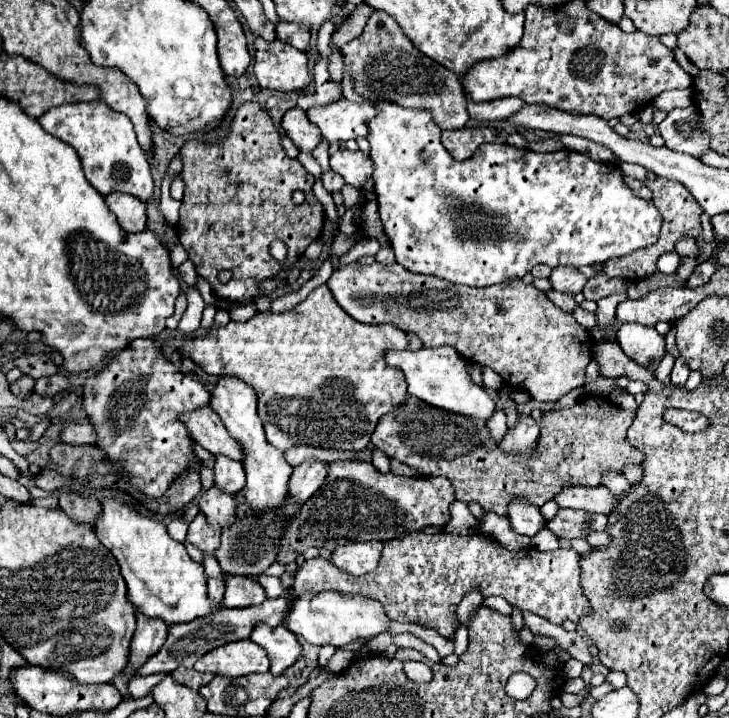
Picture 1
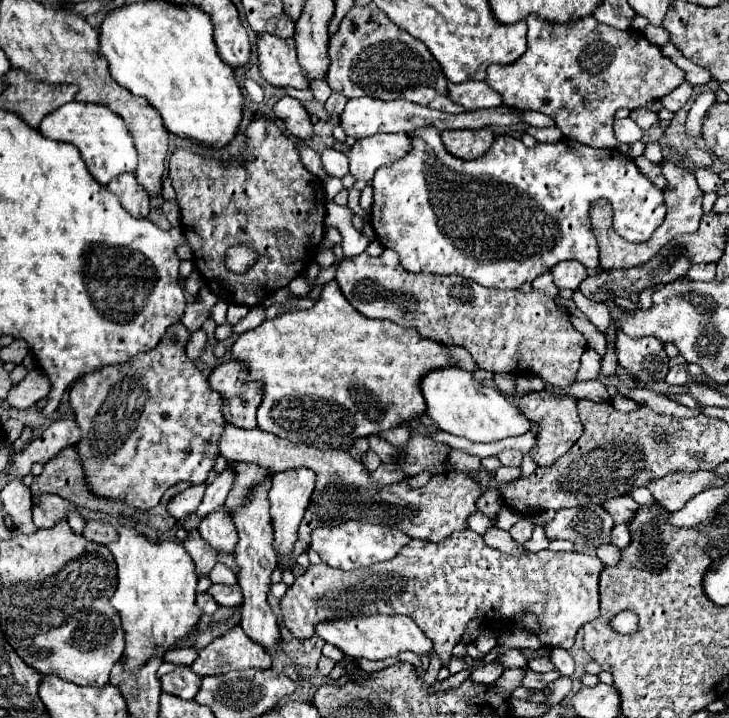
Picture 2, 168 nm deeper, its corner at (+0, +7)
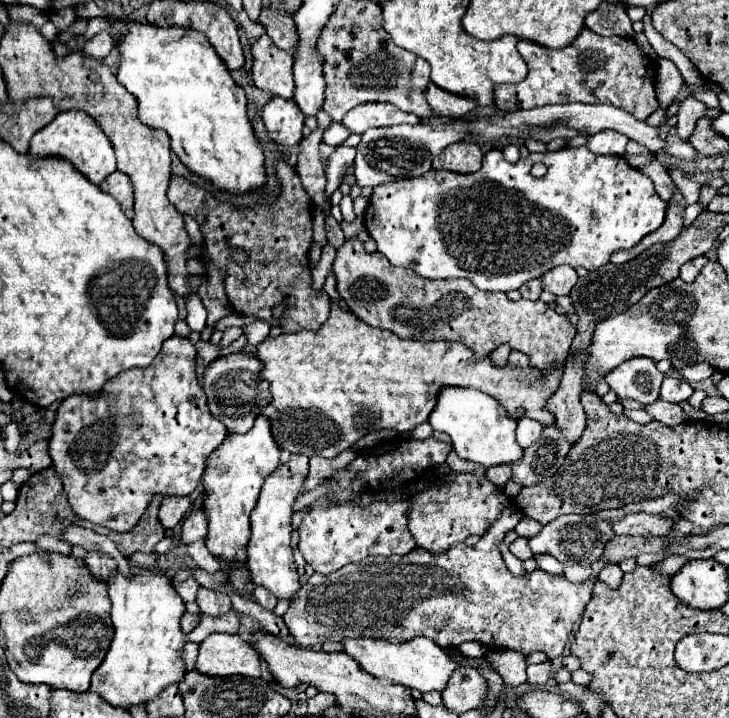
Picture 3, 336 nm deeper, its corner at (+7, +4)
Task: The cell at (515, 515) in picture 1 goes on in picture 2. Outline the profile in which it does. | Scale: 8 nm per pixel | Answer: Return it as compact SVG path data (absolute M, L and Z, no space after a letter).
M520 519L512 529L510 529L510 535L516 543L526 543L530 537L532 537L532 523L528 519Z

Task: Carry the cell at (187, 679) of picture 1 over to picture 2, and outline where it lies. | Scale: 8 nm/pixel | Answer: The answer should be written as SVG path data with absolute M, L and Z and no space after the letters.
M184 667L184 669L176 669L168 675L162 675L160 677L160 687L164 693L170 693L170 695L176 695L180 699L194 699L198 687L200 687L200 677L196 677L190 667Z

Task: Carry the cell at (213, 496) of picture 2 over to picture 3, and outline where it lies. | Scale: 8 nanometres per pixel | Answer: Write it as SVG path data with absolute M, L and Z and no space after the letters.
M203 506L201 508L193 508L189 512L189 516L183 520L181 542L189 544L189 542L195 542L195 540L205 538L205 536L207 536L207 516L205 516L205 510L203 510Z

